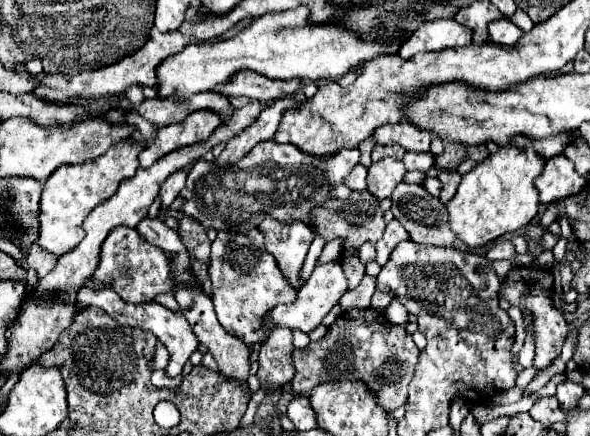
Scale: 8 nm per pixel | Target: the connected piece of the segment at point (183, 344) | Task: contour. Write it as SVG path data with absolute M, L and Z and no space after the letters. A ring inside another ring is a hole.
M81 289L81 293L77 295L79 301L83 303L89 303L89 305L97 305L101 309L105 309L111 317L115 317L121 325L129 325L129 327L143 327L143 329L149 329L157 335L157 339L169 349L170 360L165 368L165 374L168 377L177 377L181 375L183 371L183 365L187 363L187 359L191 357L191 353L197 349L199 345L199 339L195 339L195 333L191 331L191 325L187 323L187 319L183 319L183 315L179 311L169 311L165 307L161 307L159 303L150 301L149 303L143 303L139 305L133 305L133 303L125 303L113 289L103 289L103 291L93 291L93 289Z

